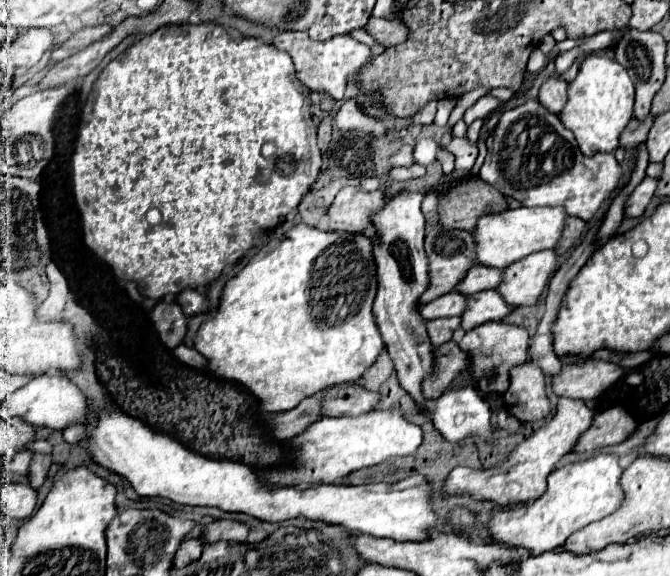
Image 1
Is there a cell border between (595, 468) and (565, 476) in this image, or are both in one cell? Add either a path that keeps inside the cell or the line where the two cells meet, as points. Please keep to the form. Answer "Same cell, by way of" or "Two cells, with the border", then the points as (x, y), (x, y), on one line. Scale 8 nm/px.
Same cell, by way of (580, 477)

